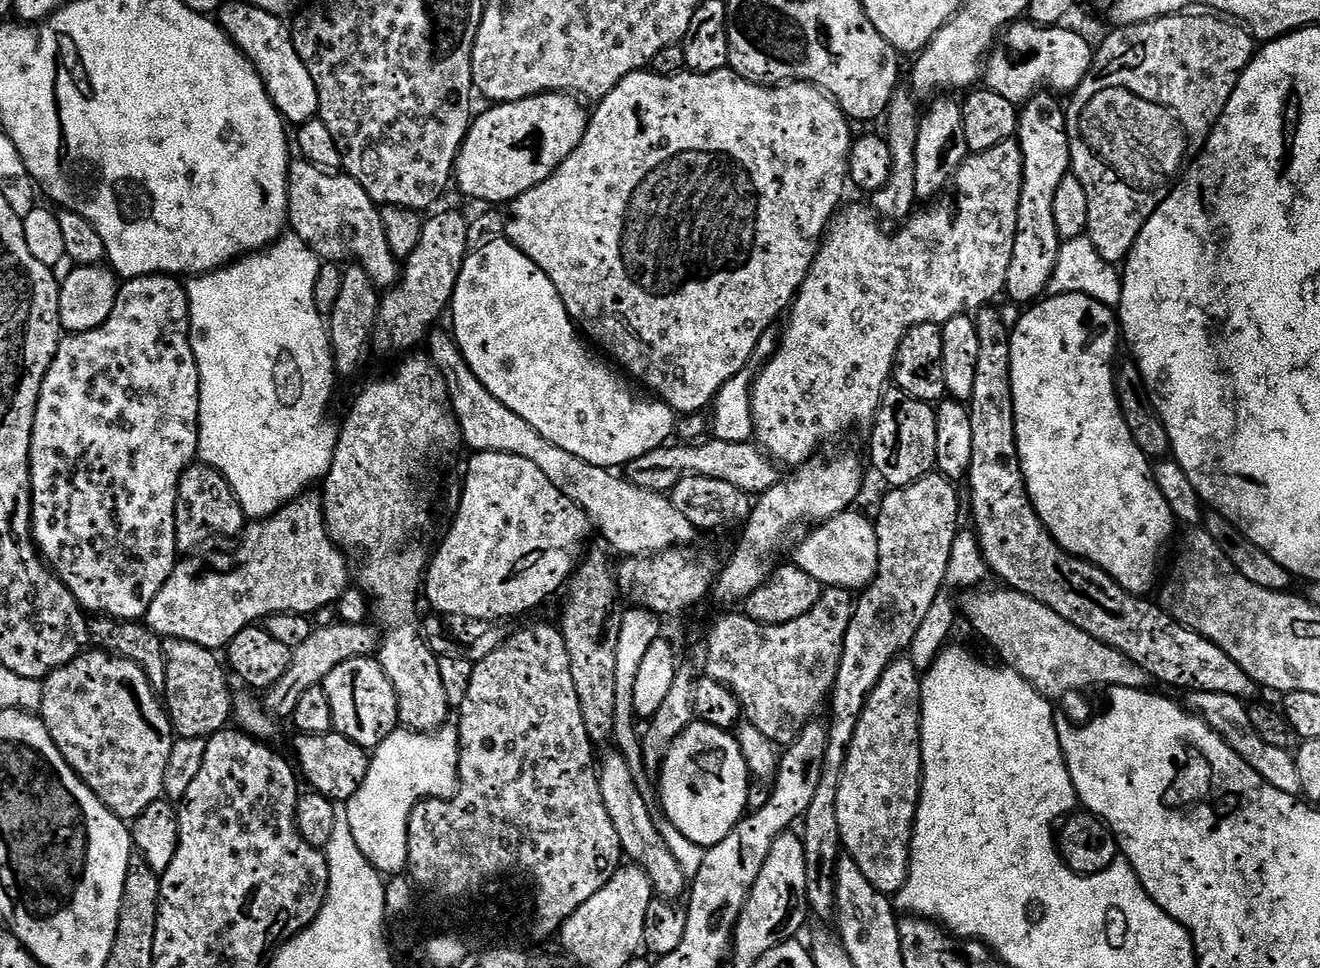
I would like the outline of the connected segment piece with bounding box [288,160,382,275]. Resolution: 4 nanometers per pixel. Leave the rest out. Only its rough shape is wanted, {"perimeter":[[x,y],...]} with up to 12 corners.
{"perimeter":[[289,167],[289,229],[317,257],[359,265],[356,212],[381,211],[352,176]]}

